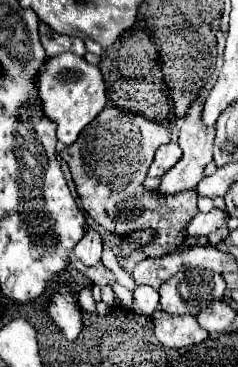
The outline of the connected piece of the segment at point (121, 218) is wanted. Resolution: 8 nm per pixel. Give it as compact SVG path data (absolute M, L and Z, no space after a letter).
M104 108L94 122L90 122L78 136L78 140L66 146L60 156L66 160L76 192L82 202L82 210L108 232L118 236L132 236L140 230L152 230L152 242L144 248L144 254L164 256L174 252L184 242L184 226L196 216L196 192L160 196L154 190L144 188L150 160L160 144L170 142L170 130L162 124L150 122L138 114Z

